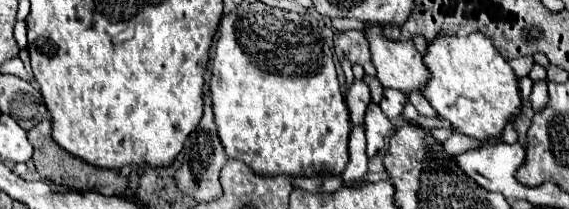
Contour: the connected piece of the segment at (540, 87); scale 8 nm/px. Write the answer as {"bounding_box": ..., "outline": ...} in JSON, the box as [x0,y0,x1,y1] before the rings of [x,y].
{"bounding_box":[531,81,549,109],"outline":[[[535,81],[533,83],[533,91],[531,91],[531,105],[533,109],[541,109],[545,107],[549,95],[547,95],[547,81]]]}

